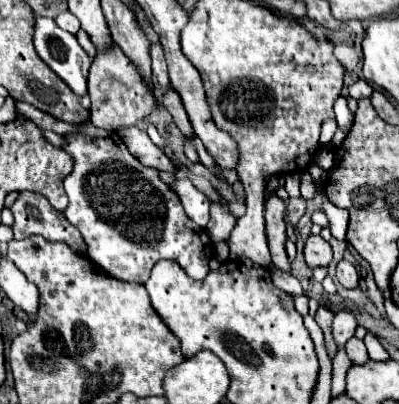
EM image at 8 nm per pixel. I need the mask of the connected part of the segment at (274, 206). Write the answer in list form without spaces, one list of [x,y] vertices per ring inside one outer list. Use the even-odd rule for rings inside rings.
[[[276,195],[266,199],[266,235],[272,265],[282,271],[290,271],[290,261],[284,243],[286,243],[286,223],[284,223],[286,203]]]

